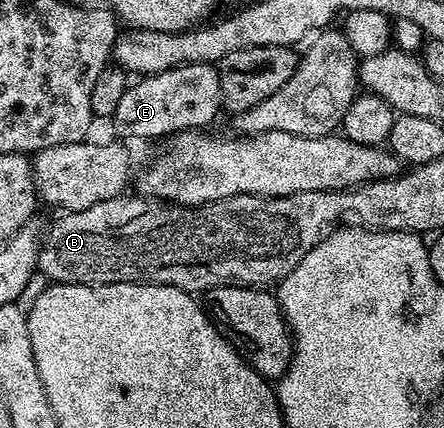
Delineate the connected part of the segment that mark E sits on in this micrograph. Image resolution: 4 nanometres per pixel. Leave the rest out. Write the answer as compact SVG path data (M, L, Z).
M180 65L162 73L150 73L128 86L115 107L112 124L117 124L121 133L129 137L157 137L163 139L168 135L184 131L197 131L202 127L209 127L213 116L219 113L221 92L219 91L219 75L213 65Z

